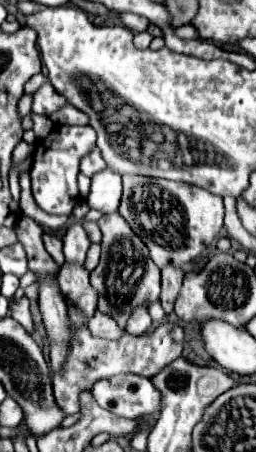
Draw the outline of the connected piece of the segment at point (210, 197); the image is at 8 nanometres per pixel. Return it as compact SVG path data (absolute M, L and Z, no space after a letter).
M124 175L122 181L124 193L118 211L134 229L134 233L138 233L148 245L150 257L158 267L164 267L166 263L182 265L192 261L222 233L224 205L220 195L166 179Z

